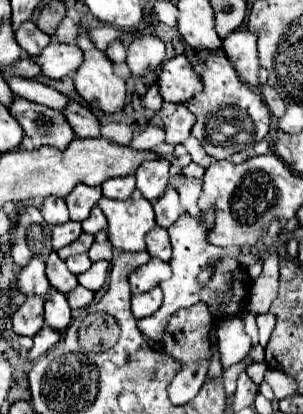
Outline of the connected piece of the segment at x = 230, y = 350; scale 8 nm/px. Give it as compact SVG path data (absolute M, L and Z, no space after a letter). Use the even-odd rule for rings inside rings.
M227 315L217 323L217 351L223 369L245 359L251 351L251 337L245 333L243 321L235 315Z

